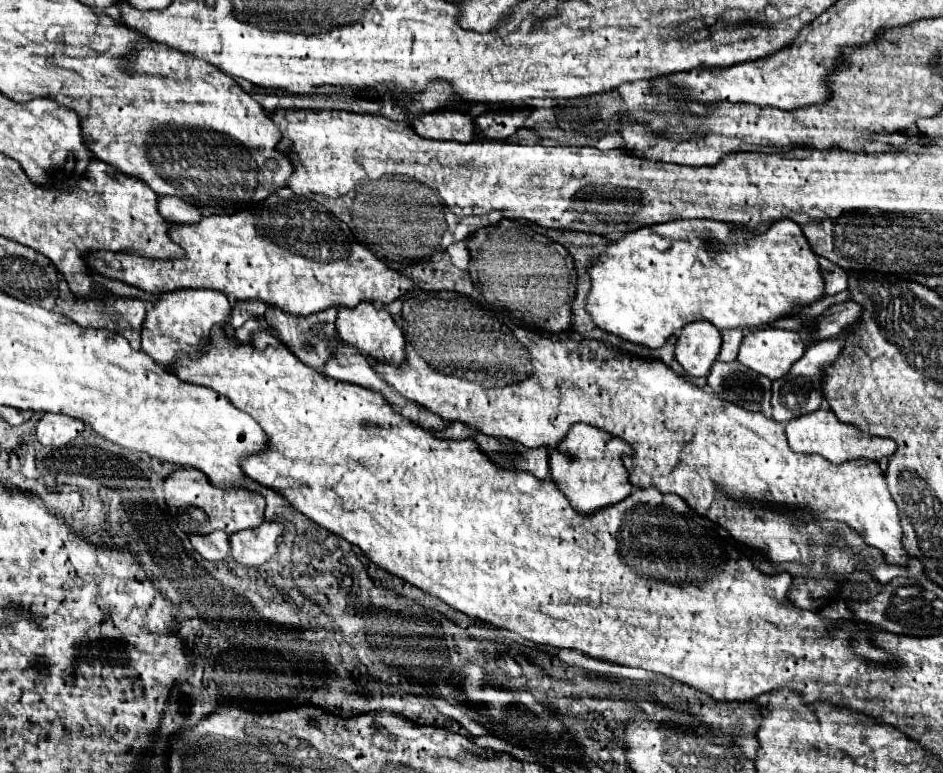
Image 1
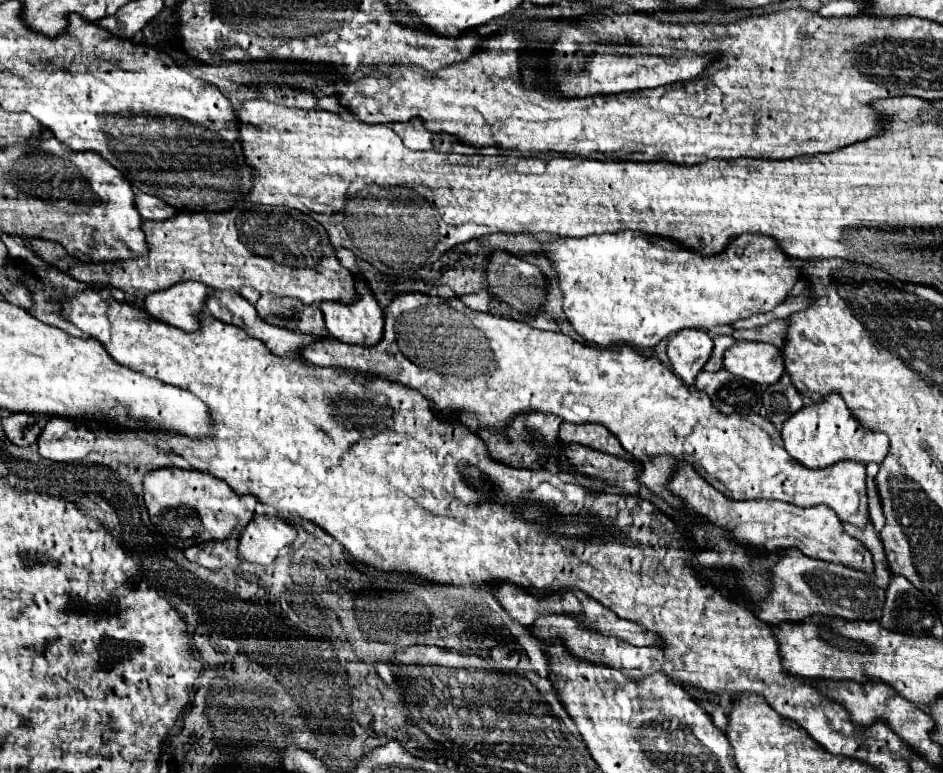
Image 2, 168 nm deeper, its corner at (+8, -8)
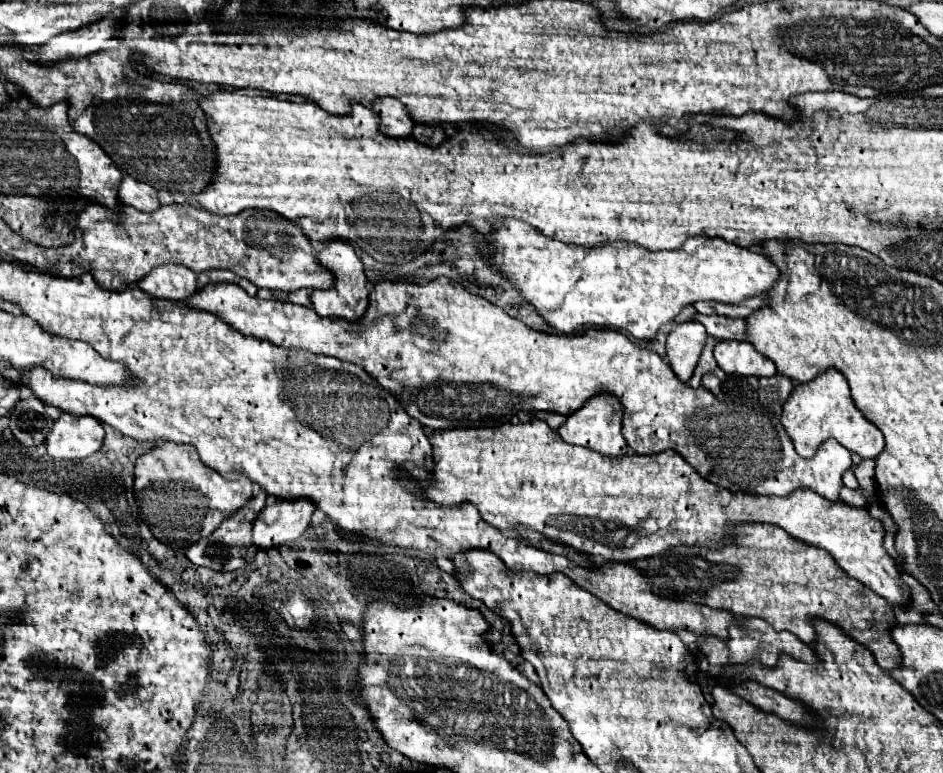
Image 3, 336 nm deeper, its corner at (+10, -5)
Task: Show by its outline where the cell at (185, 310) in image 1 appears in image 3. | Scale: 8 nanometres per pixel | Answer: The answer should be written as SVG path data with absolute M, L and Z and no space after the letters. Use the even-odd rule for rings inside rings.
M157 266L137 282L137 288L157 298L185 300L197 290L197 274L185 266Z

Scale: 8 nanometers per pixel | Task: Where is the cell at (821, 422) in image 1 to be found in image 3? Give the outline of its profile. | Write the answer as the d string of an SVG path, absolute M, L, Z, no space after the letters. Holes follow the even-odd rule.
M835 368L825 370L823 374L819 374L811 382L795 384L793 392L789 394L787 402L783 404L781 424L785 426L797 454L807 456L807 458L811 458L817 452L819 444L825 442L827 438L835 438L849 452L855 452L861 458L877 458L885 446L881 430L877 426L873 426L857 410L857 406L851 400L845 376Z

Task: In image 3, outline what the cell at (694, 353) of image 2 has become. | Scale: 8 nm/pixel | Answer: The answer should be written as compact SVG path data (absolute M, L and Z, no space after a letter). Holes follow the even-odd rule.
M695 320L677 324L675 330L667 336L667 360L681 382L687 382L693 376L705 340L705 326Z

